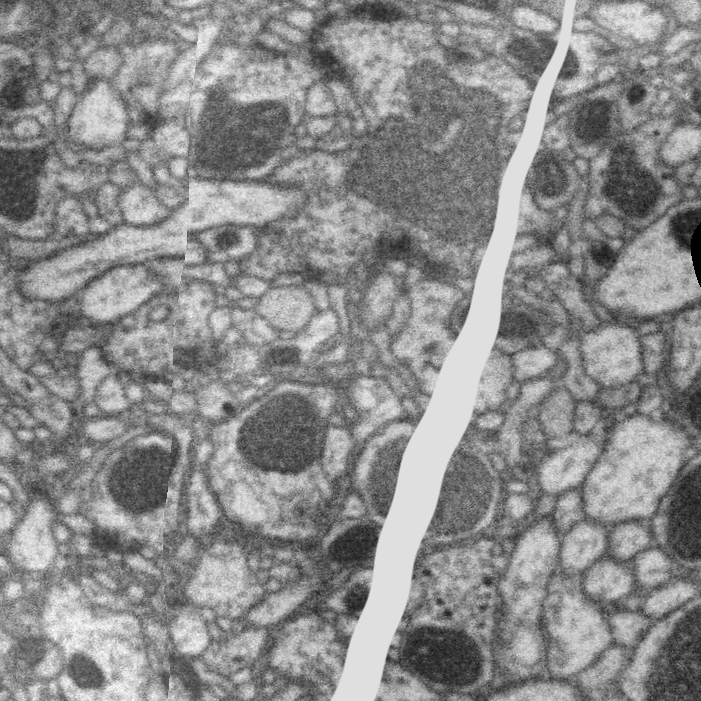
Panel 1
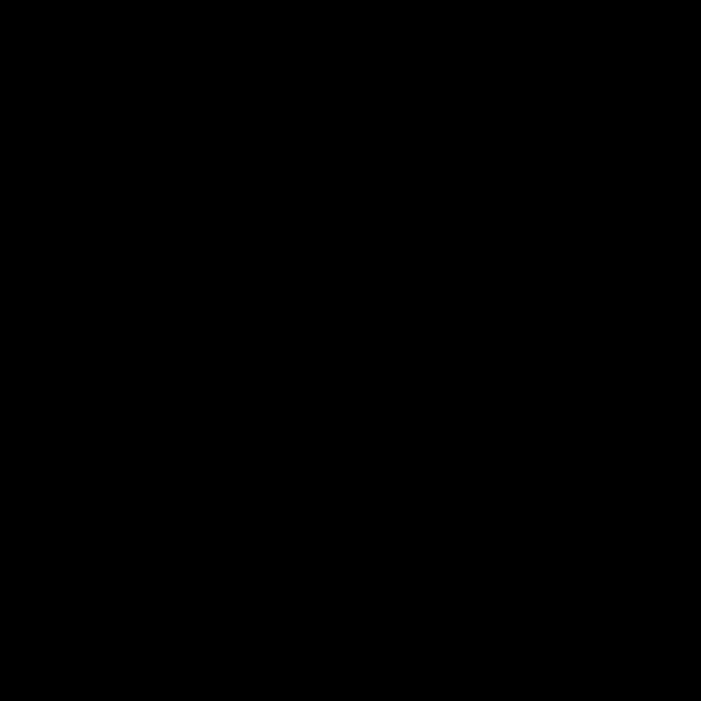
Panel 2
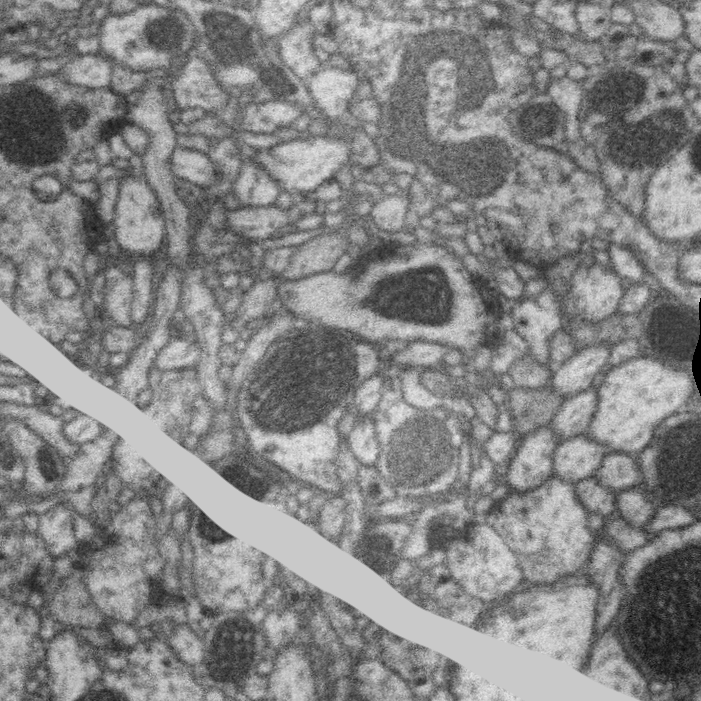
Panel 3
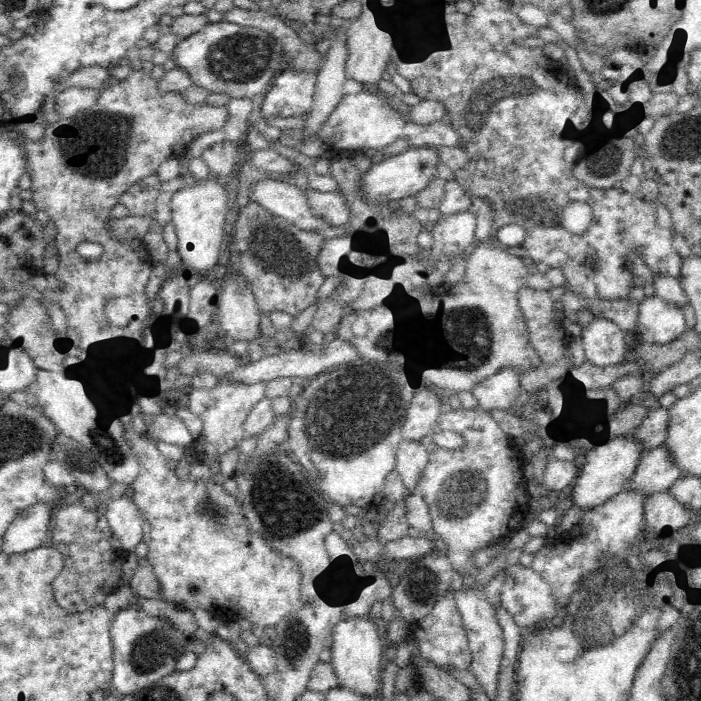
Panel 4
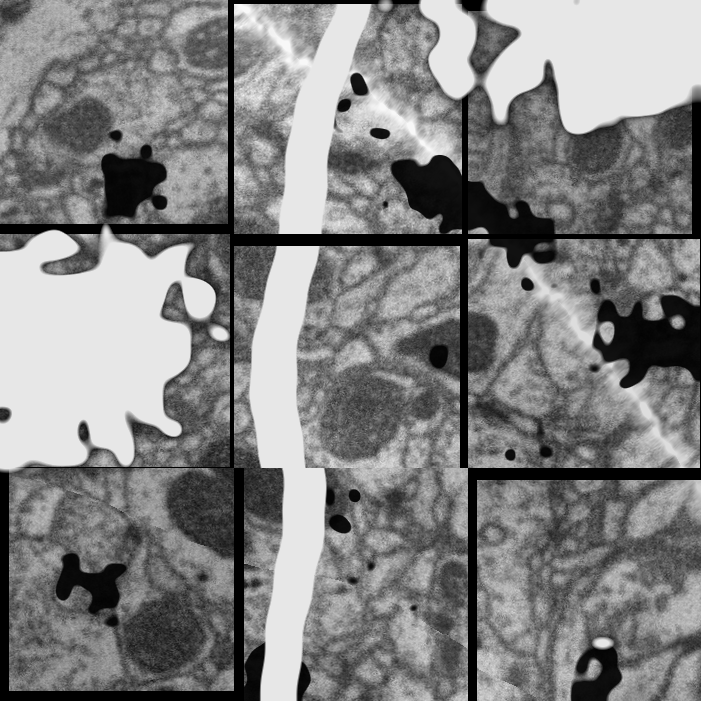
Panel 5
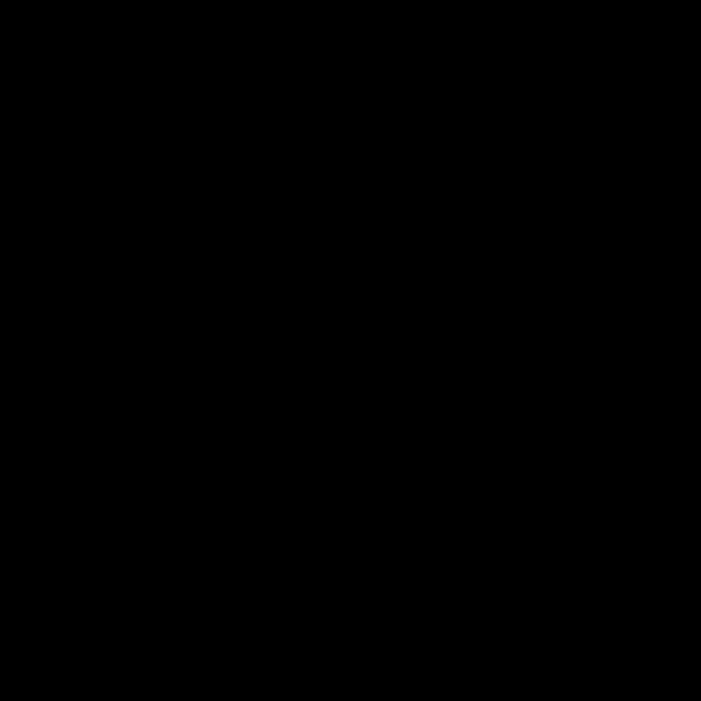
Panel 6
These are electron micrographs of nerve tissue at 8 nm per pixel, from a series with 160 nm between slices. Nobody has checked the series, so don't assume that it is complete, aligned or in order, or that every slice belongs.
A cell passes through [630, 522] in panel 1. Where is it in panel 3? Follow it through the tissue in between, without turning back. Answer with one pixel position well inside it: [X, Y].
[620, 472]

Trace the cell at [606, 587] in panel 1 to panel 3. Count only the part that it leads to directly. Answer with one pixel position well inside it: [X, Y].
[597, 499]

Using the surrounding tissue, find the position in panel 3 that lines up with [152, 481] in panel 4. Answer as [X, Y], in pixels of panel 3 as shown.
[89, 479]

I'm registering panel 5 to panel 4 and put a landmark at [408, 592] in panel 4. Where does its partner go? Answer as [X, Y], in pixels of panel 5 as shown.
[440, 597]

